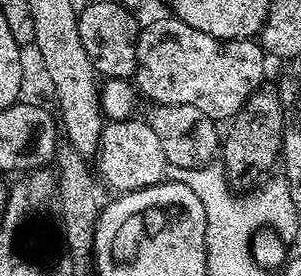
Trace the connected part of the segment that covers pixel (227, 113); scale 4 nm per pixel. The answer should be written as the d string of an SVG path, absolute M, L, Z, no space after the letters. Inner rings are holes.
M166 16L167 18L159 18L156 22L151 22L142 27L139 31L139 43L137 44L137 68L133 79L134 85L137 87L138 93L143 94L147 98L152 98L152 103L160 106L192 106L197 108L200 115L204 119L212 120L211 118L223 118L222 120L230 120L239 109L245 104L245 100L251 93L258 90L264 85L263 78L263 58L265 59L265 51L258 41L248 40L245 38L214 38L205 32L201 32L197 28L193 28L188 22L183 22L181 19L174 16Z

